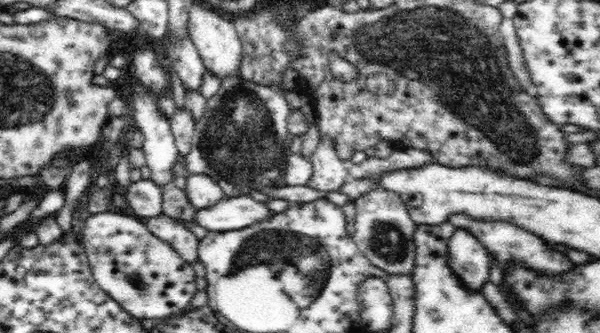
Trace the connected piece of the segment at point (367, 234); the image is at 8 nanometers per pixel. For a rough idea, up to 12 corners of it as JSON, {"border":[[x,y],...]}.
{"border":[[376,188],[353,199],[353,236],[388,276],[412,278],[415,222]]}

